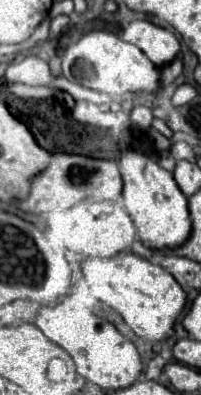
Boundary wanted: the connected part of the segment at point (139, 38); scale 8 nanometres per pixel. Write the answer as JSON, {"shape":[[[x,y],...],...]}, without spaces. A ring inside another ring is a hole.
{"shape":[[[139,19],[139,21],[129,23],[121,37],[127,43],[137,45],[155,67],[169,65],[179,53],[177,37],[171,31],[163,27],[155,27],[149,21]]]}

